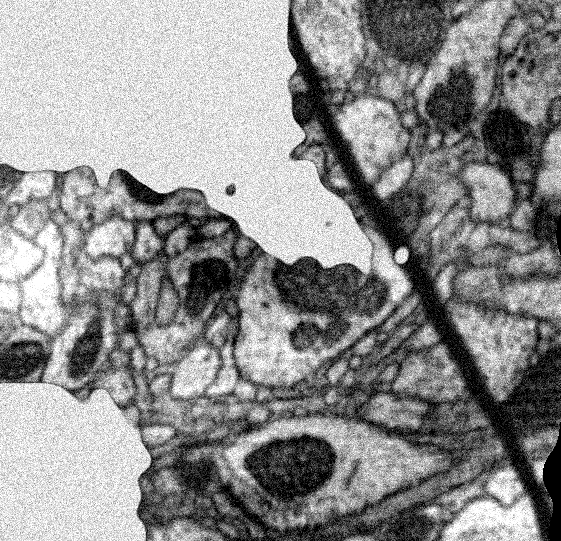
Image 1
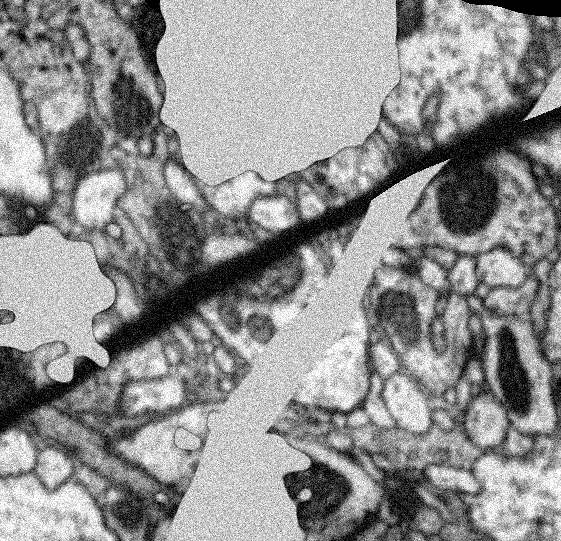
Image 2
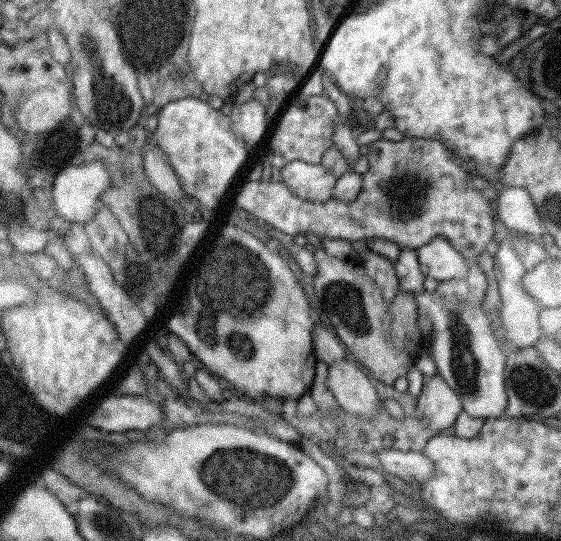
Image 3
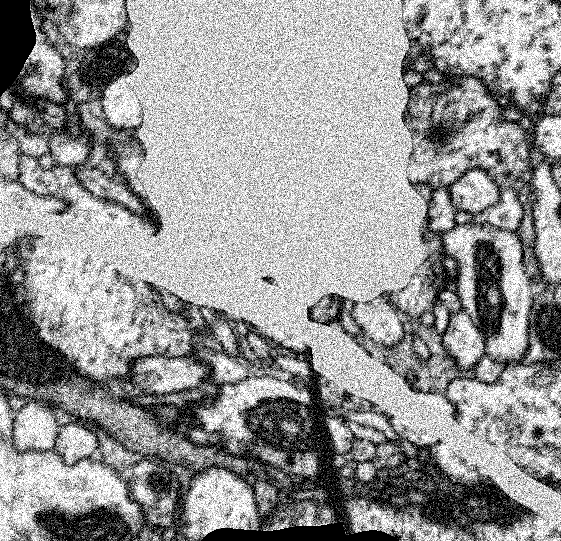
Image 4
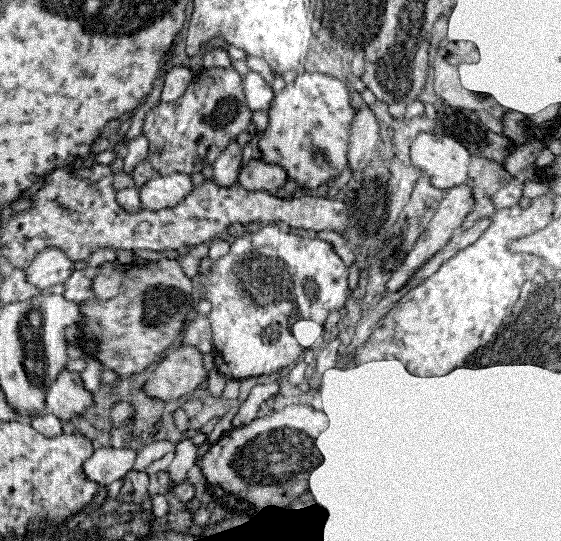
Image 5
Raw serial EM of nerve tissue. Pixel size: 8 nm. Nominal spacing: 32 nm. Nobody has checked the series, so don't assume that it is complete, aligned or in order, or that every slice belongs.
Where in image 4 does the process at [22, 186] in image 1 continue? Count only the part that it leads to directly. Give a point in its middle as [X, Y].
[554, 138]

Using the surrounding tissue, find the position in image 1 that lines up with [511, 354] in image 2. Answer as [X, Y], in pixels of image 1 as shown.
[91, 326]

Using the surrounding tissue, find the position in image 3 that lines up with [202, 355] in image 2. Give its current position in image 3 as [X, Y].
[183, 378]

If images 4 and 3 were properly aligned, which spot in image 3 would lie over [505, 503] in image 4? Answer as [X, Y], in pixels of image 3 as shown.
[508, 536]

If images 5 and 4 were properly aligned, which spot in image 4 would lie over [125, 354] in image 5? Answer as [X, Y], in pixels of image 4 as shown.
[412, 293]

